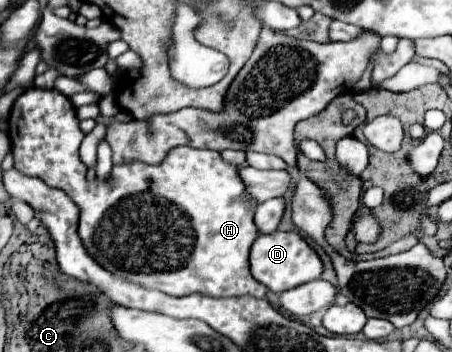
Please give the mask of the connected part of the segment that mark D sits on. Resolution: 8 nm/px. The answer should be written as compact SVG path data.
M272 232L272 234L260 234L252 248L250 248L250 272L252 276L264 284L272 292L284 292L294 286L300 286L302 282L310 282L320 278L322 274L322 260L318 254L306 244L306 240L300 238L298 232Z

